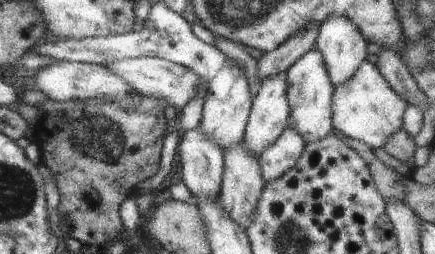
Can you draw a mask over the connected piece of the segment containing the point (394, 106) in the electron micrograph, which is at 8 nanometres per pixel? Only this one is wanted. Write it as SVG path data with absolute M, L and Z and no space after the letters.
M363 60L347 84L334 86L331 103L333 128L336 133L361 140L372 149L381 148L392 134L403 129L403 115L407 105L383 78L378 68Z

